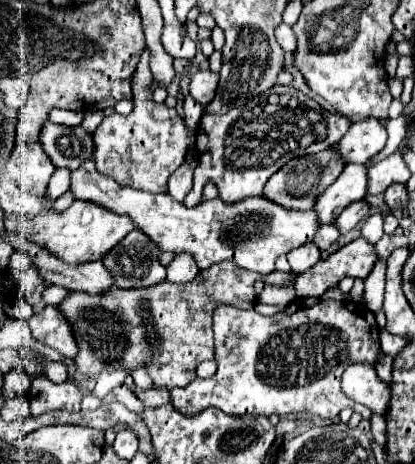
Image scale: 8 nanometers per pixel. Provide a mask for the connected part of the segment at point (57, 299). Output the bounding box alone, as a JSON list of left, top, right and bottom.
[42,285,69,306]

